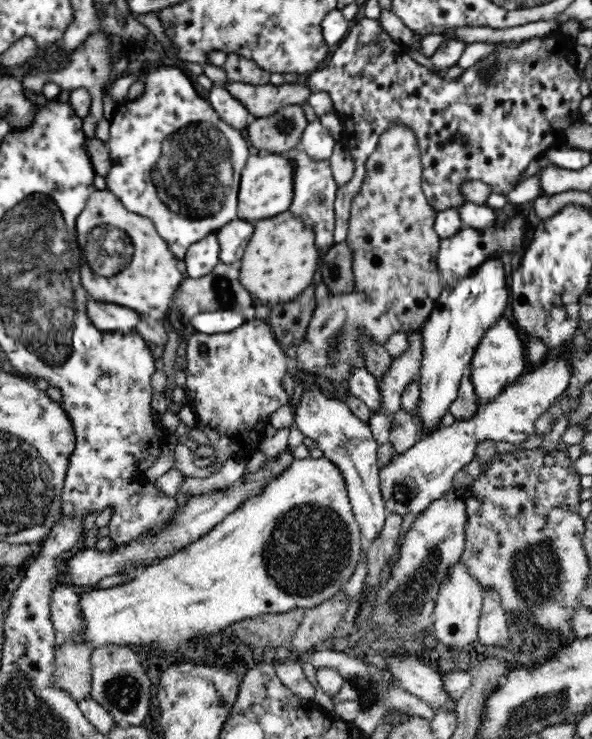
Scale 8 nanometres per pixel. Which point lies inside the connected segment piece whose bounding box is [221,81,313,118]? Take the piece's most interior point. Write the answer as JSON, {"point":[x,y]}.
{"point":[261,100]}

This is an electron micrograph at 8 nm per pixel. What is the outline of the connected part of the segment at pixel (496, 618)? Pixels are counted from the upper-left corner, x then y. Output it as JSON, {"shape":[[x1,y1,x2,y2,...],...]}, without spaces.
{"shape":[[493,588,482,590,483,607,479,619,477,636,486,648,503,648,510,646,509,624,506,624,506,613,502,608,499,594]]}

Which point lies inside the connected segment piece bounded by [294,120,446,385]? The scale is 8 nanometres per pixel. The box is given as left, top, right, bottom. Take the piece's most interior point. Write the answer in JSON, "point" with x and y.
{"point":[391,232]}

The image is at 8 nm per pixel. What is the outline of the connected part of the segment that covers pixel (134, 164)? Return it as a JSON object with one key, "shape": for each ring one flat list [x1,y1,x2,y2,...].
{"shape":[[162,66,152,70,148,68,147,73,144,74,144,91,141,96,120,102,115,111,113,118,110,120,110,138,108,138,109,155,111,156,111,167,105,176,107,189,113,192,120,202,130,211,140,216,147,216,152,219,159,235,168,243,170,250,174,253,177,259,183,260,188,247,206,236,216,234,221,229,221,226,231,223,232,220,238,219,237,204,239,184,241,174,244,166,246,166,250,151,245,136,241,132,232,128,227,122,224,122,219,117,219,114,212,108,212,105,198,94,194,78,190,78,186,72,172,66]]}

